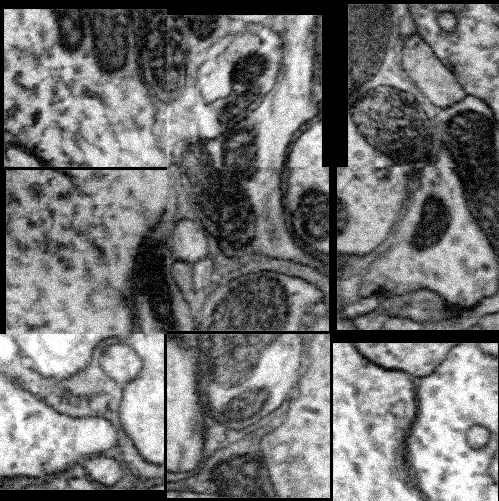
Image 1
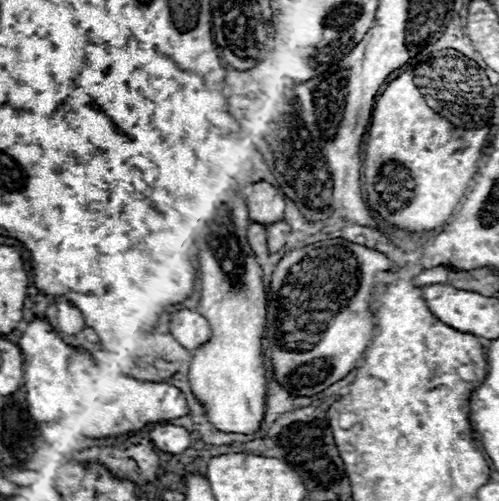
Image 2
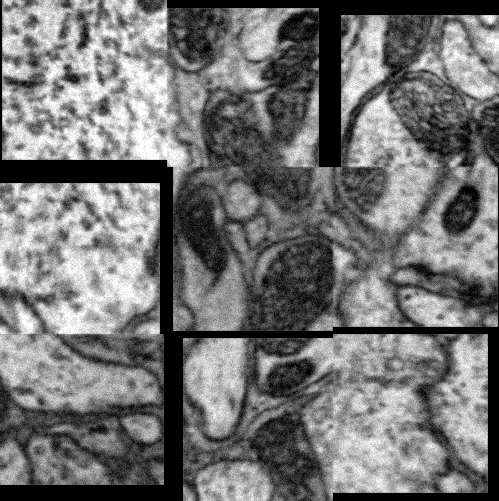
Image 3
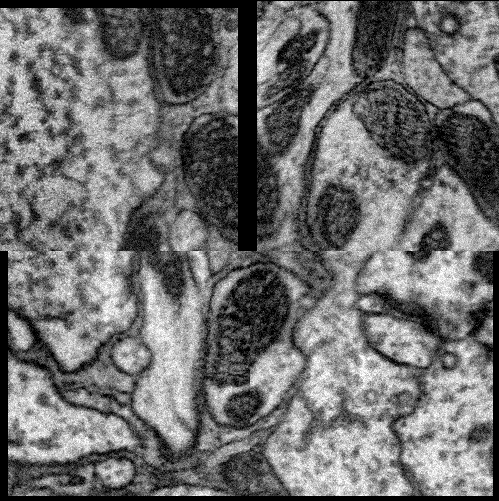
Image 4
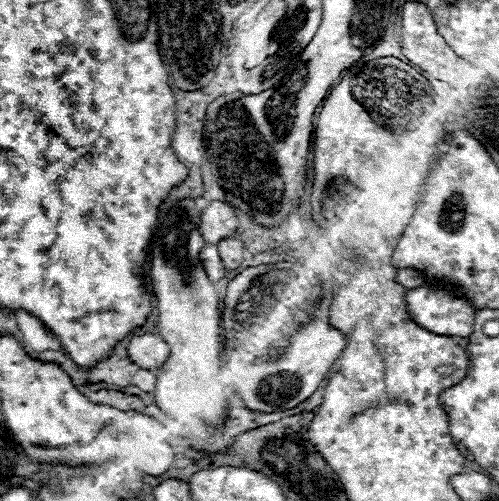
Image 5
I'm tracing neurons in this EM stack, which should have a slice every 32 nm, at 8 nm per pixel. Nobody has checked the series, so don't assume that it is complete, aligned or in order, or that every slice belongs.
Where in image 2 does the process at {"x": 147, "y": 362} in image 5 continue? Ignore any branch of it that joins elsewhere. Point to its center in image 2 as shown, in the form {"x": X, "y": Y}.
{"x": 191, "y": 329}

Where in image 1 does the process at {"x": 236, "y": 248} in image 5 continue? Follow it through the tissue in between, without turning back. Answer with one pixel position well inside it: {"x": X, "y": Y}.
{"x": 202, "y": 272}

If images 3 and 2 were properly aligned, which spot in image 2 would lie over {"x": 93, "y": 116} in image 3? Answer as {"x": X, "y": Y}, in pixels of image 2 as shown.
{"x": 118, "y": 147}

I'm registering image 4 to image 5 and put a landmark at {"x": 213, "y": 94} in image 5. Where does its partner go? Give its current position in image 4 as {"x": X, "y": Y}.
{"x": 201, "y": 109}

